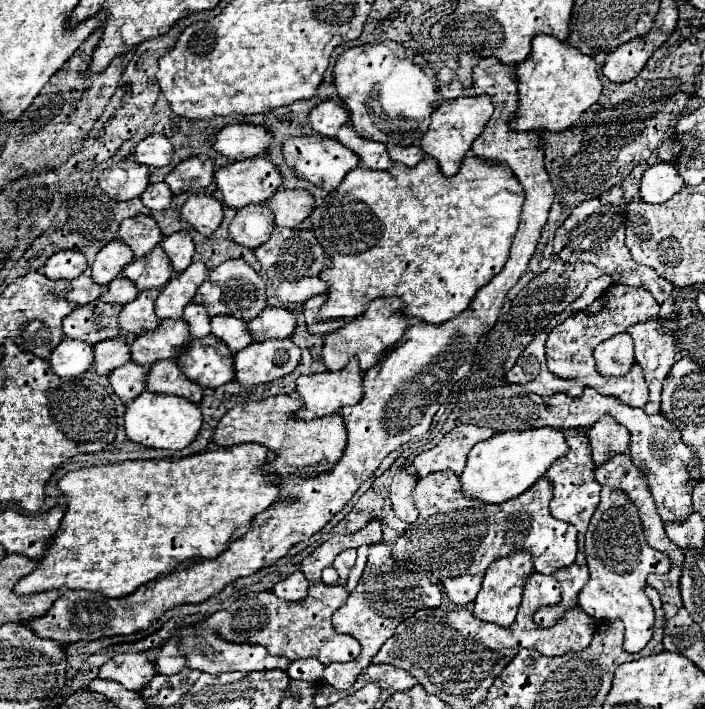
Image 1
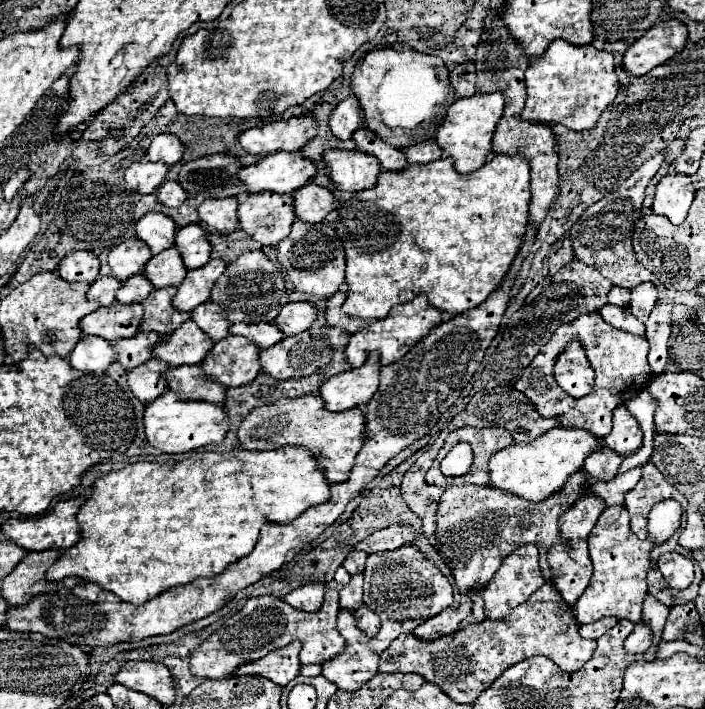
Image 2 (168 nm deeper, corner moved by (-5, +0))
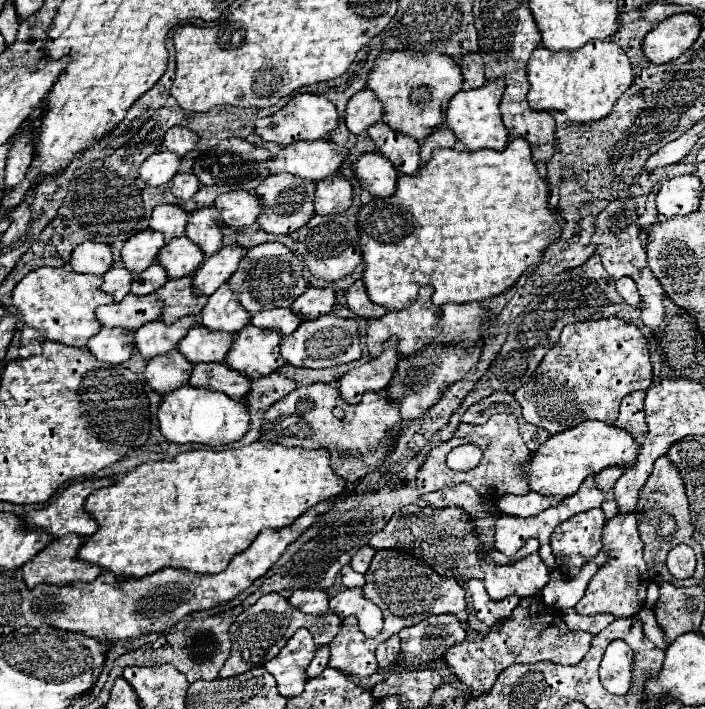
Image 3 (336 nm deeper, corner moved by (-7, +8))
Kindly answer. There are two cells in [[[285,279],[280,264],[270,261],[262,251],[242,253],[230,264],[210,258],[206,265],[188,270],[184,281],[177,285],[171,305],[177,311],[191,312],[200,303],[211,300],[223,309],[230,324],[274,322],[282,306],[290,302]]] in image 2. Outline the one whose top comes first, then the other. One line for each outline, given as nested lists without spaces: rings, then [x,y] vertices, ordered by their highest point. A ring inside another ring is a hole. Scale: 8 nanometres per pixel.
[[[247,251],[232,263],[227,264],[224,273],[216,280],[209,300],[223,309],[226,319],[230,320],[230,324],[238,322],[274,322],[276,316],[282,310],[282,306],[290,302],[286,295],[285,279],[280,264],[270,261],[262,251]]]
[[[211,259],[206,265],[188,270],[184,281],[177,285],[171,305],[182,312],[191,312],[197,305],[209,301],[216,280],[224,273],[227,264],[220,259]]]

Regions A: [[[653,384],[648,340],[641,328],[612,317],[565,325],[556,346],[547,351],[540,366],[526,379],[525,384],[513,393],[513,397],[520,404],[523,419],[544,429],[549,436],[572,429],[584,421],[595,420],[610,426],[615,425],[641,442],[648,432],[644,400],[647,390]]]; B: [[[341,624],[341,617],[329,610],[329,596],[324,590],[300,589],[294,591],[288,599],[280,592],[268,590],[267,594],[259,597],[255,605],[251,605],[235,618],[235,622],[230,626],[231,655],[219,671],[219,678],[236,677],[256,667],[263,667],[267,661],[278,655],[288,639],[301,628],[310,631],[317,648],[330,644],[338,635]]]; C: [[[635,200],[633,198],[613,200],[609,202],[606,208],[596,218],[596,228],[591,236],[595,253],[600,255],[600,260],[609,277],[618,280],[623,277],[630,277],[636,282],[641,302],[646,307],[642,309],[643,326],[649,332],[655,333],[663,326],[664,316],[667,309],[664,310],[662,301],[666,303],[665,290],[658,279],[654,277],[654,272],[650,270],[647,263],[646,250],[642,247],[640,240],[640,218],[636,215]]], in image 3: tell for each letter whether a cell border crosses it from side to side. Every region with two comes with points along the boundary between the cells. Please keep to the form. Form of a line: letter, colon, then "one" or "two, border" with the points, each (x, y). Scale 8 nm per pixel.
A: two, border (646, 390), (639, 389), (629, 392), (621, 400), (617, 417), (613, 421), (614, 424)
B: two, border (288, 599), (293, 606), (309, 614), (320, 615), (328, 610)
C: one

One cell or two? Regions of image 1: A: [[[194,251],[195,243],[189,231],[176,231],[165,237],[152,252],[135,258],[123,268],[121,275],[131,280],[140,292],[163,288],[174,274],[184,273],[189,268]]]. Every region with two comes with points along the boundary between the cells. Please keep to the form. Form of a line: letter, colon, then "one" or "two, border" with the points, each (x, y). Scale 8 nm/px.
A: two, border (160, 245), (170, 260), (174, 273)

